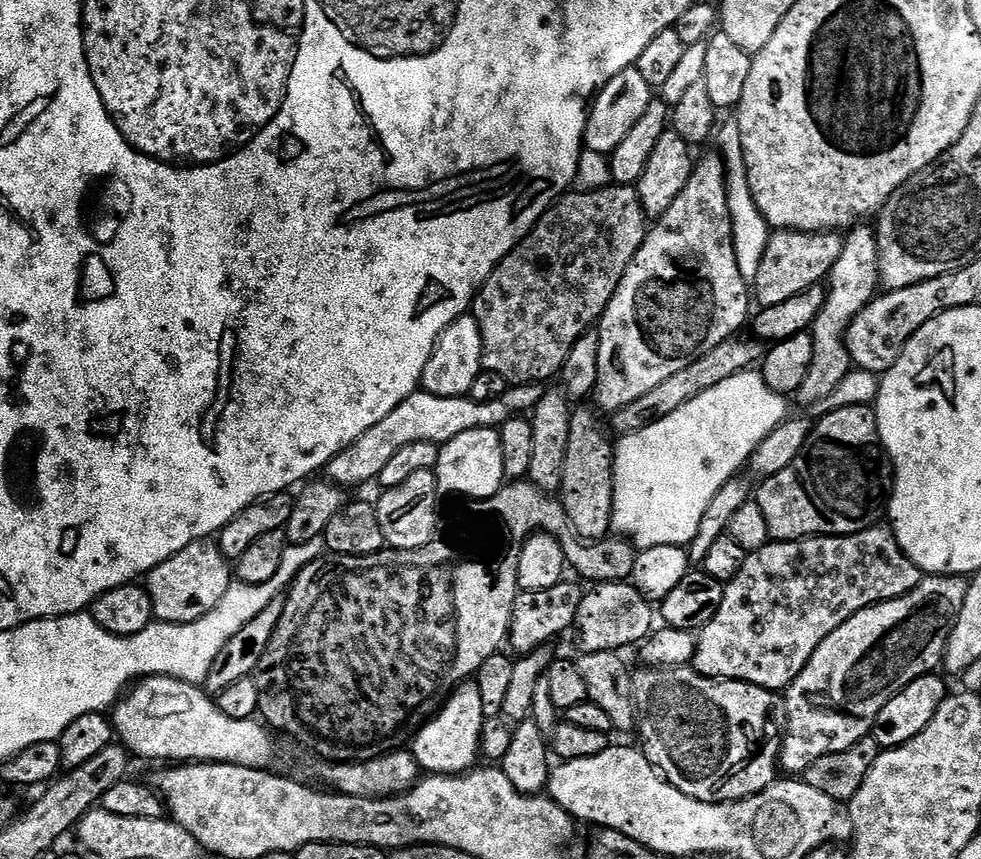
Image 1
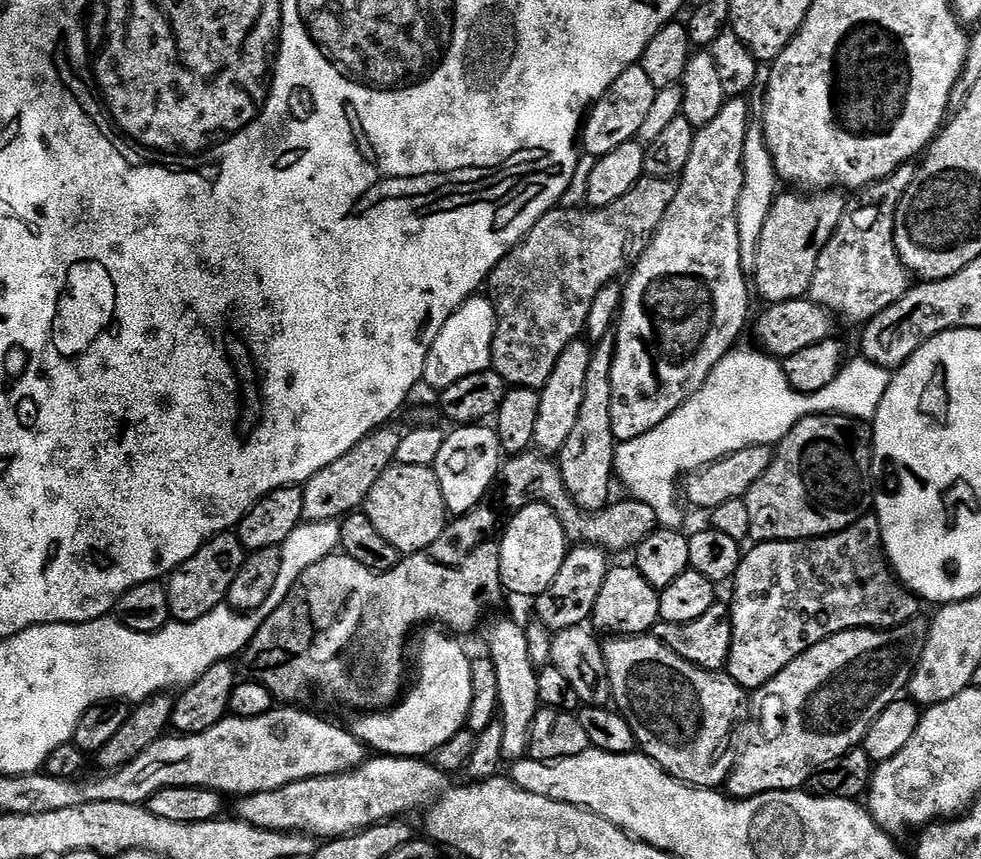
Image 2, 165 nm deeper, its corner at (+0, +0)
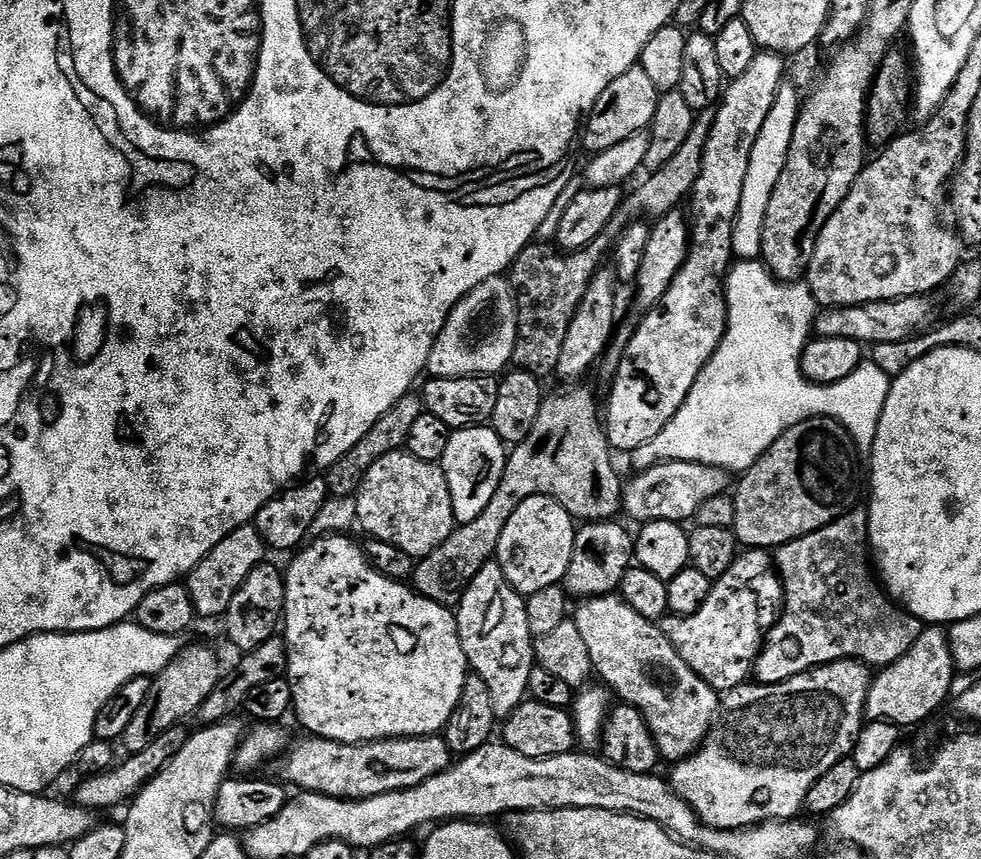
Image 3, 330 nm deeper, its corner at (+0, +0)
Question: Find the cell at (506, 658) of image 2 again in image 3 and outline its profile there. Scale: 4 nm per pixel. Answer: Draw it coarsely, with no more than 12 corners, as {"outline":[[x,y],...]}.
{"outline":[[490,562],[456,625],[502,722],[528,696],[526,600]]}

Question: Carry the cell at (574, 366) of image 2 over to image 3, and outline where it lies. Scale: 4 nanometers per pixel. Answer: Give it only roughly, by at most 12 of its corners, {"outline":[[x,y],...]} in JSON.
{"outline":[[601,266],[570,318],[555,375],[583,381],[618,323],[616,273]]}

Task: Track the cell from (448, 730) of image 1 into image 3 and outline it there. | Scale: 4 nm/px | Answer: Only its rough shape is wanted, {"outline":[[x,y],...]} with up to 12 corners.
{"outline":[[348,534],[284,572],[294,716],[322,740],[443,733],[455,611]]}

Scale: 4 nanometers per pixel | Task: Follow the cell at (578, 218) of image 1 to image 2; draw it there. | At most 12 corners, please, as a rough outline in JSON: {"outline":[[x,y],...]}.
{"outline":[[675,179],[551,208],[494,266],[491,367],[537,390]]}

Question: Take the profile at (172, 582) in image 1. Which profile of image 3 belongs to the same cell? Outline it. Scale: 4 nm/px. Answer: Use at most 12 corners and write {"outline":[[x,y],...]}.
{"outline":[[255,523],[222,538],[186,577],[197,617],[223,617],[265,563]]}

